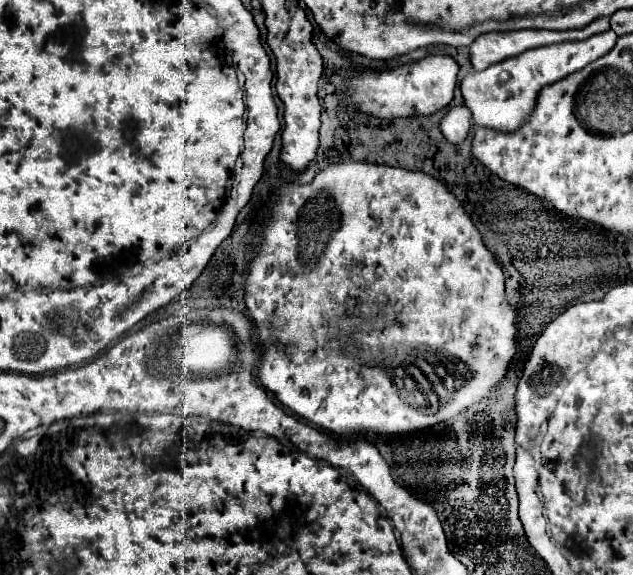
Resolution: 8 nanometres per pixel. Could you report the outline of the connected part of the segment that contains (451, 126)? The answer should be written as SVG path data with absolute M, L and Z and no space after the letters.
M453 107L441 121L441 131L449 143L459 145L471 129L471 113L465 107Z

